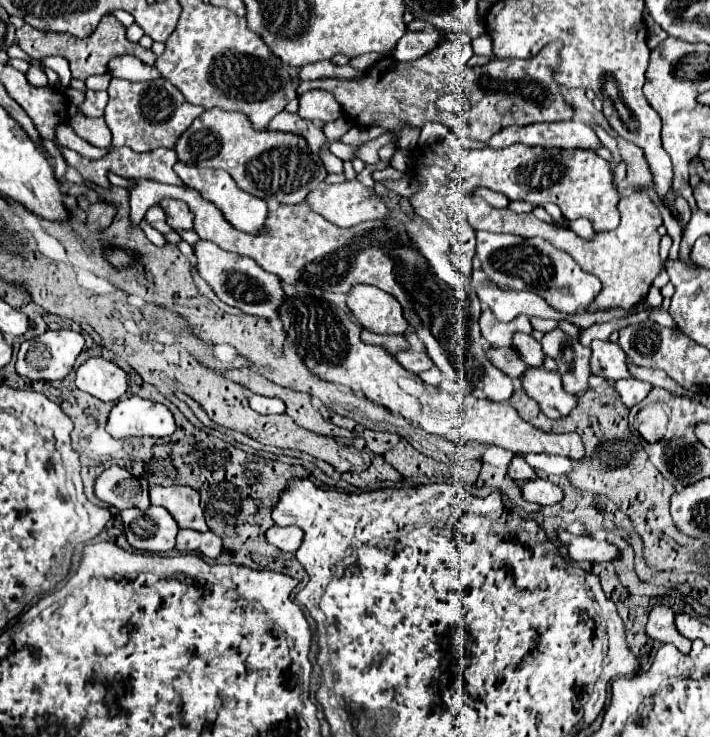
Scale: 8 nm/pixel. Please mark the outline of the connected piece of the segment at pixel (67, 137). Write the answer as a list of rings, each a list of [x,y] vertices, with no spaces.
[[[60,123],[60,127],[56,127],[56,143],[66,147],[66,149],[72,149],[72,151],[80,153],[86,159],[100,159],[108,153],[106,149],[98,149],[98,147],[90,145],[88,141],[80,139],[68,123]]]

